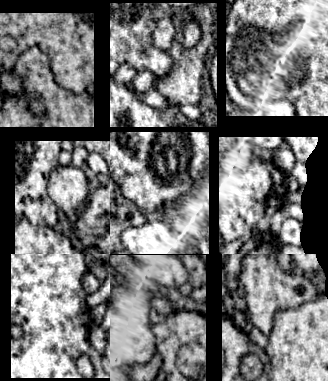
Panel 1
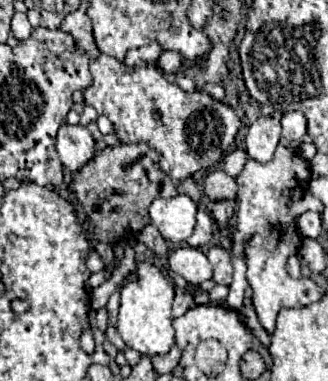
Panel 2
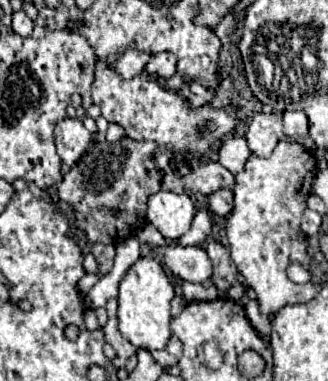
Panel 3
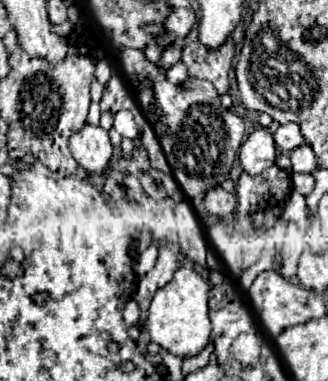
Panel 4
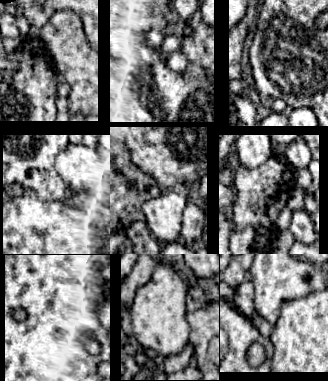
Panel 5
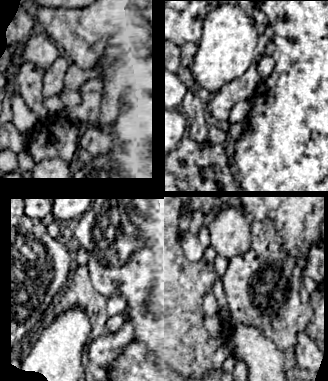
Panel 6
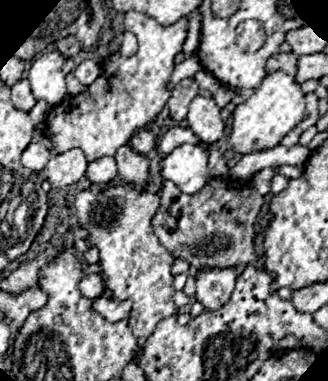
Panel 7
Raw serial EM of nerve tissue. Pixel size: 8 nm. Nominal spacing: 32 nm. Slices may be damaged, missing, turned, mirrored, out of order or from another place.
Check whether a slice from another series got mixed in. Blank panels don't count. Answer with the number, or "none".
none

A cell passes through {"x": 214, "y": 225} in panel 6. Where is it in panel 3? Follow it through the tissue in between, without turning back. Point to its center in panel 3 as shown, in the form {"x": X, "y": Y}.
{"x": 73, "y": 141}

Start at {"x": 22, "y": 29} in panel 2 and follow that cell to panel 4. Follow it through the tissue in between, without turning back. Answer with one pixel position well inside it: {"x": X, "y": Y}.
{"x": 57, "y": 10}

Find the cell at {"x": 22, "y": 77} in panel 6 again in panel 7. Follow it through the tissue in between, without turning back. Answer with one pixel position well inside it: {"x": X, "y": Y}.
{"x": 87, "y": 72}

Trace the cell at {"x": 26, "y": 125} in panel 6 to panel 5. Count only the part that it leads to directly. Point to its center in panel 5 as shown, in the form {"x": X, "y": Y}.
{"x": 296, "y": 203}

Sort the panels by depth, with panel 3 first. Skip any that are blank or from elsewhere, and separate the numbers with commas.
3, 7, 2, 1, 5, 4, 6

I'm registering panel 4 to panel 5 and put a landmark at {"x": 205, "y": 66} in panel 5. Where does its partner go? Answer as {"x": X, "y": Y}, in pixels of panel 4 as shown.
{"x": 206, "y": 82}

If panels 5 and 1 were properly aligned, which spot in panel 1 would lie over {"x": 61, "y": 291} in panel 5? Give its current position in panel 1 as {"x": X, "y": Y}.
{"x": 52, "y": 306}

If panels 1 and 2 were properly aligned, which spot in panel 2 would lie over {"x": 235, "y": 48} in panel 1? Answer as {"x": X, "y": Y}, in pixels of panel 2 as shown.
{"x": 255, "y": 44}

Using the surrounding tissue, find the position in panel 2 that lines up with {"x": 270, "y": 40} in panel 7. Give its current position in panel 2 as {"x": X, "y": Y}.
{"x": 192, "y": 366}

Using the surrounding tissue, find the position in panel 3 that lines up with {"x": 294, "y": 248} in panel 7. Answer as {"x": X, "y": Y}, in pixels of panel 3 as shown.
{"x": 38, "y": 224}

